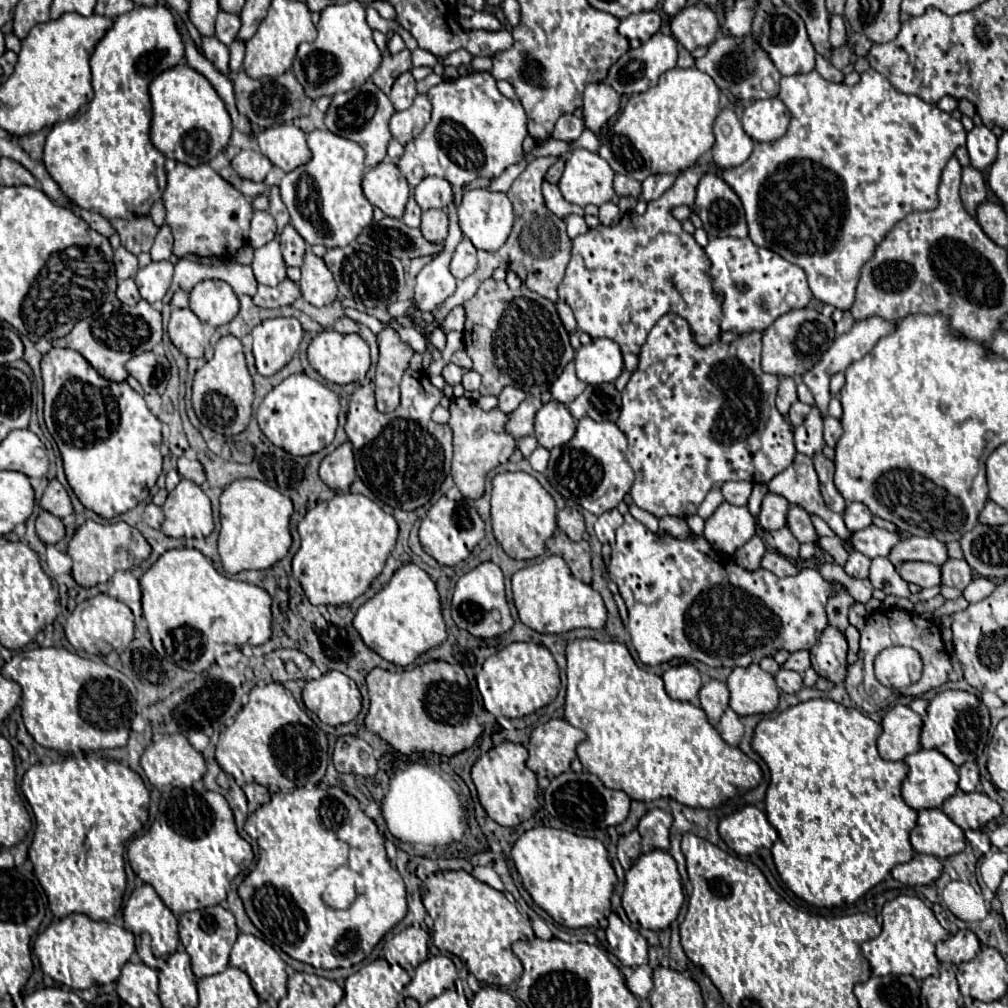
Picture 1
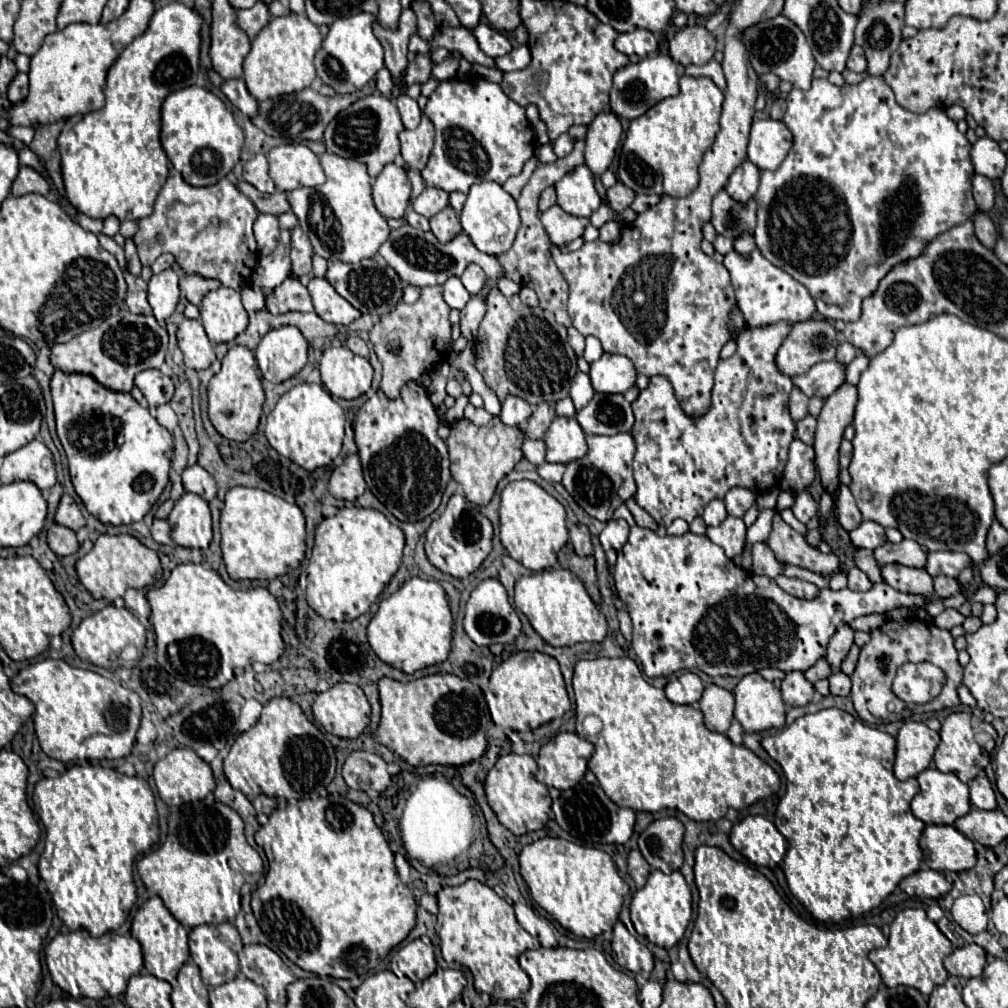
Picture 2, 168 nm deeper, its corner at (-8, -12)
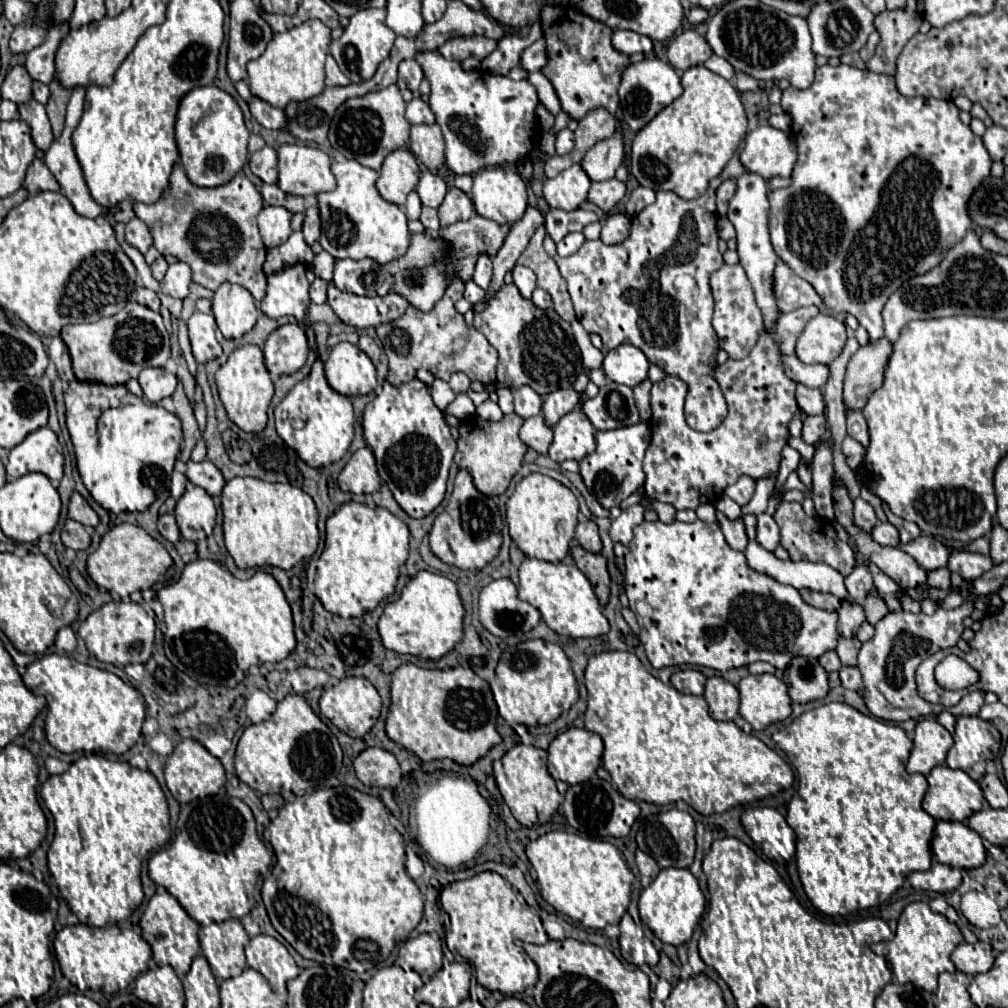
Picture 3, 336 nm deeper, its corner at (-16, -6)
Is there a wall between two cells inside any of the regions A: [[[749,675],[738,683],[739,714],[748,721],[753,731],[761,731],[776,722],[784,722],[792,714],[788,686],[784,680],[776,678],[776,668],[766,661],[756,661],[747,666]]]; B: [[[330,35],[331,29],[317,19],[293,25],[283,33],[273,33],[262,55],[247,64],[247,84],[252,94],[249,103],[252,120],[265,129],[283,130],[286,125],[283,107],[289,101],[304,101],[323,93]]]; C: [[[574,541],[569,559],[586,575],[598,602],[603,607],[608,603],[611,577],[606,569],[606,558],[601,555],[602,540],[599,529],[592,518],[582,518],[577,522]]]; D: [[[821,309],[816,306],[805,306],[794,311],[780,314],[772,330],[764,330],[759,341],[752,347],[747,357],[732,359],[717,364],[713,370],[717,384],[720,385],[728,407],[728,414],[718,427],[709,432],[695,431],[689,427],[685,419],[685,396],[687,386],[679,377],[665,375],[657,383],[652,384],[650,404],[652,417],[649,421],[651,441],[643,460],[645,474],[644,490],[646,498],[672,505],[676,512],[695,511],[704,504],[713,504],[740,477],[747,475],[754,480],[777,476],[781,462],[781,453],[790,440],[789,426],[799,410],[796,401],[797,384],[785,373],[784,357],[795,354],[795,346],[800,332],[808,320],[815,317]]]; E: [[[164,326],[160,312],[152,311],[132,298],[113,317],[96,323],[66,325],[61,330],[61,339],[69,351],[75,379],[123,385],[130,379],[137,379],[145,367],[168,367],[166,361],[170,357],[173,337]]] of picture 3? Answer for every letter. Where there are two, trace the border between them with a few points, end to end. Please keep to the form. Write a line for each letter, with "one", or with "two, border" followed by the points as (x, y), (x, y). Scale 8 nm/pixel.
A: two, border (749, 674), (759, 674), (762, 672), (774, 674)
B: two, border (252, 96), (258, 96), (269, 104), (282, 108)
C: two, border (575, 543), (578, 543), (586, 550), (600, 553)
D: one
E: one

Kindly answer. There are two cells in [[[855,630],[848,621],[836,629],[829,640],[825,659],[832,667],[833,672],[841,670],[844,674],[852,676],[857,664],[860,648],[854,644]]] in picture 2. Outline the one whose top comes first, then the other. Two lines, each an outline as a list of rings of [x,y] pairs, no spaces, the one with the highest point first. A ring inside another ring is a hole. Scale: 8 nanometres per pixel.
[[[848,621],[836,629],[834,635],[829,640],[825,659],[832,667],[833,672],[840,670],[842,660],[848,655],[848,651],[854,644],[855,630],[850,627]]]
[[[853,644],[853,647],[850,648],[850,651],[848,651],[848,655],[846,655],[844,660],[842,660],[840,670],[844,672],[844,674],[852,676],[859,657],[859,651],[860,648],[856,646],[856,644]]]

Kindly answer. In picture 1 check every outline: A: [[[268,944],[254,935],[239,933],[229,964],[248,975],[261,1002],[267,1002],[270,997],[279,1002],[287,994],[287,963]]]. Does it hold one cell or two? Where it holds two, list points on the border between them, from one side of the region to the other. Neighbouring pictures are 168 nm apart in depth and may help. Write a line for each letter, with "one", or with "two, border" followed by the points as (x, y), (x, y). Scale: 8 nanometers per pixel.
A: one

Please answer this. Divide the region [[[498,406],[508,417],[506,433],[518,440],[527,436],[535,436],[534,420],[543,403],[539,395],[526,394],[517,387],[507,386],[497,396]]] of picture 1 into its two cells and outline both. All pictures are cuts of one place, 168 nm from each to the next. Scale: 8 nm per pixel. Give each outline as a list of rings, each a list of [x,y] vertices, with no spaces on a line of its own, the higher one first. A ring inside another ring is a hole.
[[[504,387],[504,390],[502,390],[500,395],[497,396],[497,408],[501,409],[501,411],[503,411],[506,416],[511,415],[512,411],[515,411],[515,409],[517,409],[517,407],[523,403],[526,397],[527,394],[525,391],[521,391],[517,387]]]
[[[527,394],[523,403],[507,415],[508,421],[505,426],[506,433],[512,435],[512,438],[518,440],[527,436],[535,436],[534,420],[538,410],[542,408],[543,403],[539,395]]]

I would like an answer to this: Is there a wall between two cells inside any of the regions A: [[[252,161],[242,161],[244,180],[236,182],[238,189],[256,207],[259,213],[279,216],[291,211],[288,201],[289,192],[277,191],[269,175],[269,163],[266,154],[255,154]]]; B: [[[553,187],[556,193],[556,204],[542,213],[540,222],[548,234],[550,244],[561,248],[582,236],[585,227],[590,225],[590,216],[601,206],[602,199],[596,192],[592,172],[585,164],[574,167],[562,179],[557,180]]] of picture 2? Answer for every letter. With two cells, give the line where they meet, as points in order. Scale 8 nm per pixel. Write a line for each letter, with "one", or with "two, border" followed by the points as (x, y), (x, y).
A: two, border (244, 180), (262, 192), (273, 193), (276, 191)
B: two, border (556, 203), (569, 214), (588, 218)

